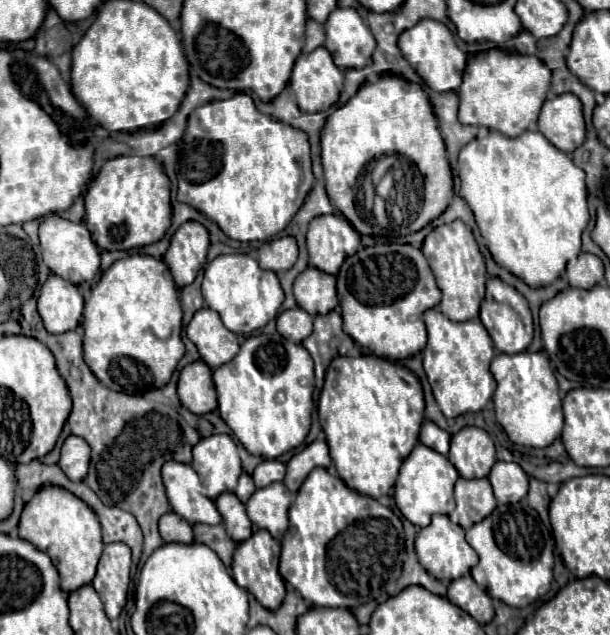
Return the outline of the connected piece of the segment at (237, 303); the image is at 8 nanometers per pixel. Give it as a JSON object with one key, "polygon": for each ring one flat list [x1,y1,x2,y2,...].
{"polygon":[[245,253,219,255,207,263,201,289,207,307,215,309,221,315,225,327,245,337,275,319,283,303,283,289,279,285,277,273,261,269,259,263]]}

